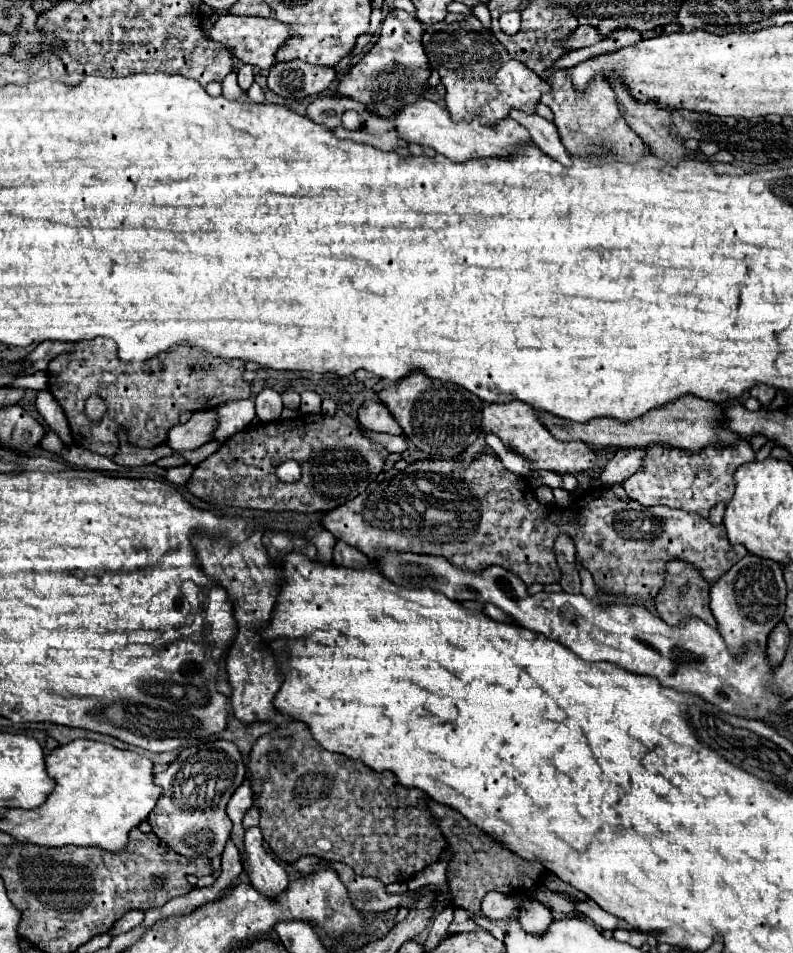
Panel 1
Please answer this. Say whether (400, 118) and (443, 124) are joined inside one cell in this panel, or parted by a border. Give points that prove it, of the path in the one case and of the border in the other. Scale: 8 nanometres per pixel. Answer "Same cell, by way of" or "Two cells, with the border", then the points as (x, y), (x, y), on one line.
Same cell, by way of (421, 118), (439, 119)

